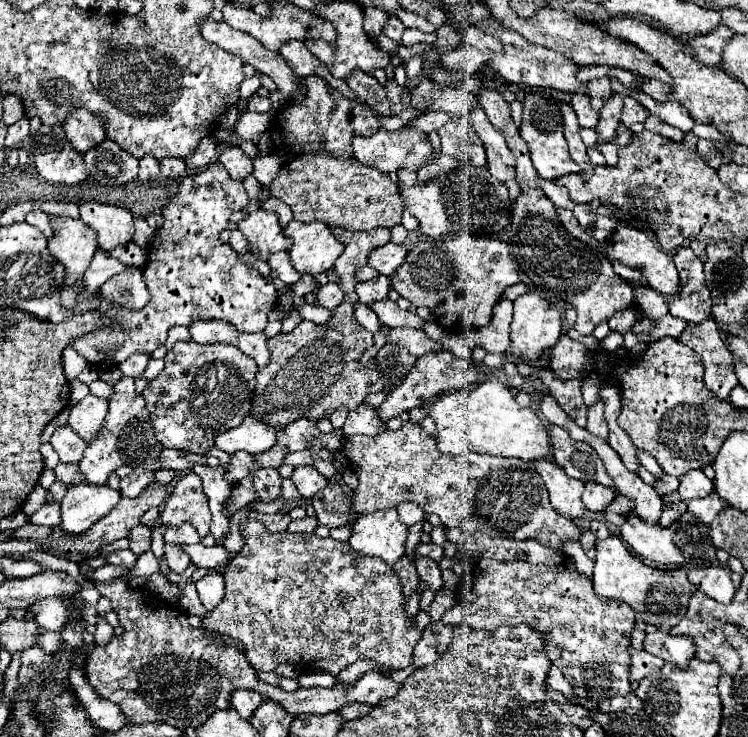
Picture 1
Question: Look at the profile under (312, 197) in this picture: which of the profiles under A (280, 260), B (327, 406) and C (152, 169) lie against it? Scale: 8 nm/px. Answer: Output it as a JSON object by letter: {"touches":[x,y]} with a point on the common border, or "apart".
{"A":"apart","B":{"touches":[360,230]},"C":"apart"}

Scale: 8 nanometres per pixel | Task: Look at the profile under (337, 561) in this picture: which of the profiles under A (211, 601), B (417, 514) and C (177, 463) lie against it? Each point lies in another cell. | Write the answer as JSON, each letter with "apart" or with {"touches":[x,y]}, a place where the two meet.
{"A":{"touches":[223,595]},"B":"apart","C":"apart"}

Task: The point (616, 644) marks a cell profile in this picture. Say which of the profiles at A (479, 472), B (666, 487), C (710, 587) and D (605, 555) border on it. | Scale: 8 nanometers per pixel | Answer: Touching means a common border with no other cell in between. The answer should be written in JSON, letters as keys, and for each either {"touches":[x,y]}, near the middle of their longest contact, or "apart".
{"A":{"touches":[525,539]},"B":"apart","C":"apart","D":{"touches":[611,598]}}

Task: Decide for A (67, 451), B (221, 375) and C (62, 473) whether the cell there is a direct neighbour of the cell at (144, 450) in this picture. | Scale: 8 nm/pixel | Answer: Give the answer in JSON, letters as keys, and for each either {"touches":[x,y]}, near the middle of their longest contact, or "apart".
{"A":{"touches":[83,452]},"B":{"touches":[151,421]},"C":{"touches":[82,473]}}

